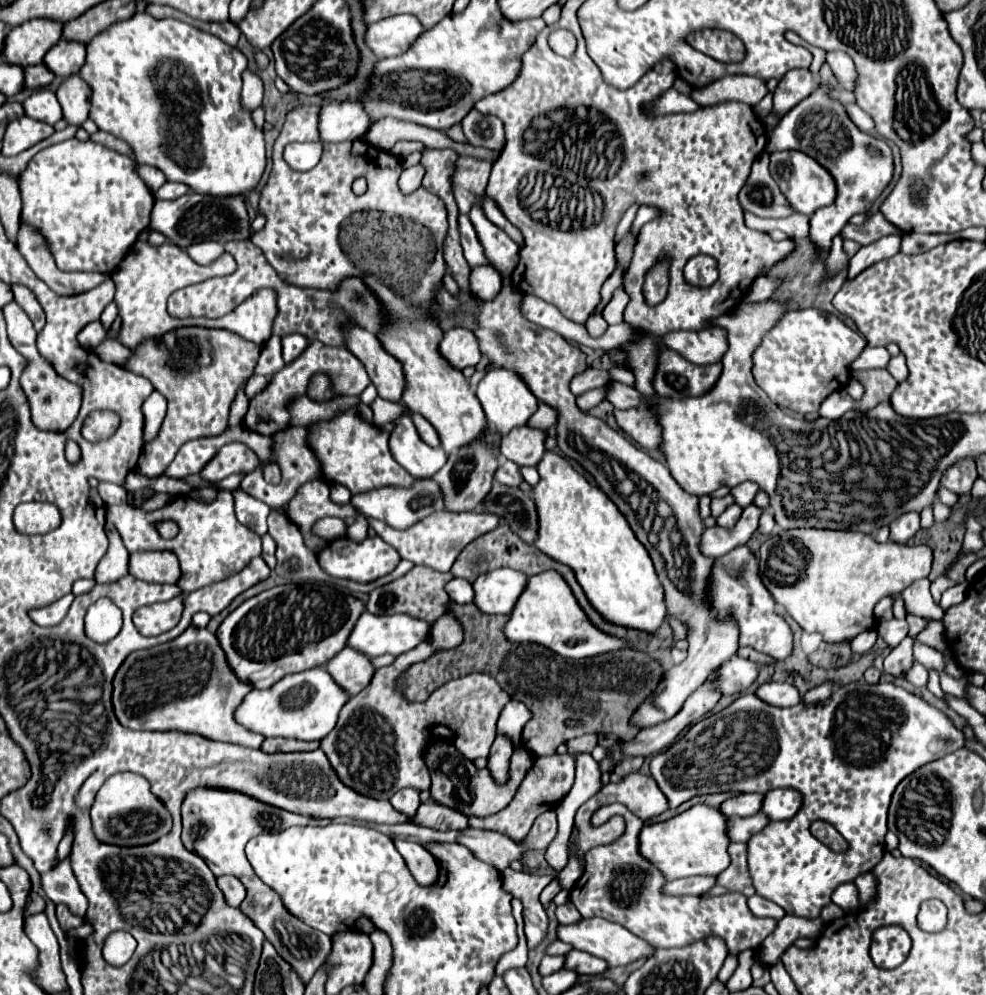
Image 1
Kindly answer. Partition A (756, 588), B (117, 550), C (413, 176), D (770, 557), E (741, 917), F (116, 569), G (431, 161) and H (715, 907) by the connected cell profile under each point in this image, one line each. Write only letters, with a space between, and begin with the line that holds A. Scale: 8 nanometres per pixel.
A
B F
C
D
E H
G

